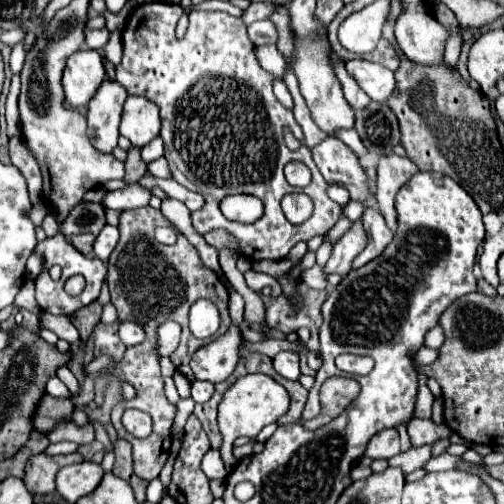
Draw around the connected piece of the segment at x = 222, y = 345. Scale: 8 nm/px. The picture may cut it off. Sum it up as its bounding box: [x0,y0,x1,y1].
[190,326,240,384]

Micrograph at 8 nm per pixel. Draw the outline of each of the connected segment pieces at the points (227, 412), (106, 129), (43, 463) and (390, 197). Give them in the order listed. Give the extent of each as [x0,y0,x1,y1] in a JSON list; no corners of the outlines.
[[218,374,288,474],[88,80,128,154],[24,452,82,494],[376,156,418,230]]

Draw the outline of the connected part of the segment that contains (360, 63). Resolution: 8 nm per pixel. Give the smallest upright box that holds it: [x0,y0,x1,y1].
[346,58,396,102]

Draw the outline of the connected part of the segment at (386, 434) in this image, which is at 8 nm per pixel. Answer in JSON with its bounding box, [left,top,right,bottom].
[366,428,400,460]

